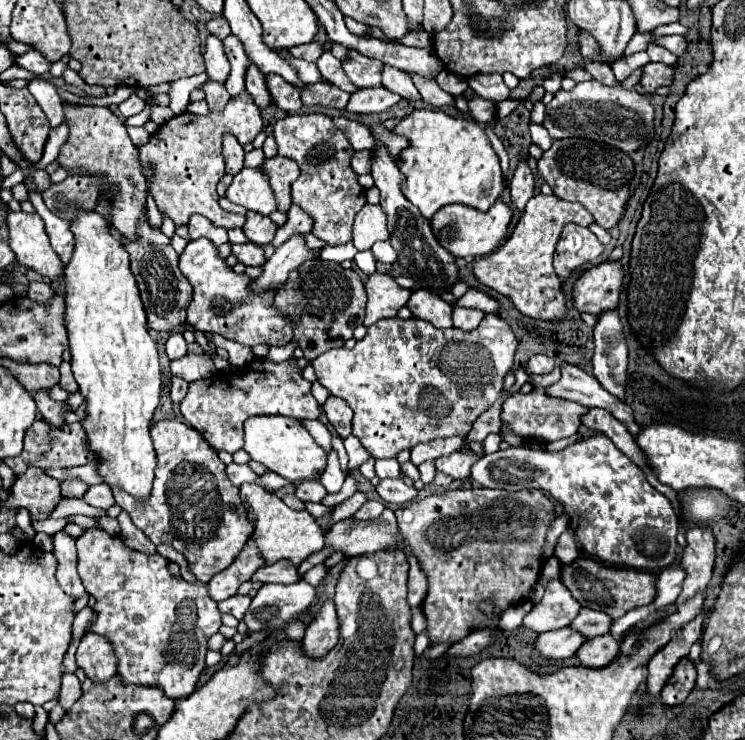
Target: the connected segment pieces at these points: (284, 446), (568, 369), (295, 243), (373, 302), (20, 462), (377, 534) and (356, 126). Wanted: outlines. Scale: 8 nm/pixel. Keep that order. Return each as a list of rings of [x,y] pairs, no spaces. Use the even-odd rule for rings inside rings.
[[[279,415],[249,417],[243,423],[243,429],[245,429],[243,449],[251,455],[251,459],[263,463],[269,471],[289,481],[311,479],[327,465],[327,453],[313,441],[309,431],[293,417],[279,417]]]
[[[561,363],[561,379],[555,385],[547,387],[545,393],[553,395],[553,397],[575,401],[575,403],[585,405],[585,407],[601,407],[601,409],[607,409],[619,421],[627,423],[627,429],[631,433],[637,433],[639,431],[639,425],[633,421],[631,407],[627,403],[619,401],[615,395],[607,393],[599,385],[599,381],[595,381],[593,375],[585,373],[577,365]]]
[[[295,235],[275,249],[273,257],[263,265],[263,273],[255,279],[255,289],[275,289],[287,281],[289,271],[311,259],[311,251],[303,243],[303,235]]]
[[[373,273],[367,279],[365,291],[367,291],[367,313],[363,321],[365,327],[377,323],[379,319],[395,317],[411,295],[411,291],[401,289],[393,277],[381,273]]]
[[[35,419],[35,423],[25,433],[25,447],[23,453],[15,459],[5,459],[15,475],[25,473],[29,467],[39,469],[57,469],[57,467],[75,467],[75,465],[87,465],[95,463],[95,455],[85,447],[85,433],[81,429],[81,423],[63,423],[59,429],[51,429],[43,419]]]
[[[385,509],[377,519],[357,521],[353,517],[337,521],[325,533],[325,547],[341,551],[345,557],[375,553],[393,547],[403,535],[397,531],[397,521],[391,509]]]
[[[333,117],[333,123],[347,135],[347,139],[353,139],[353,149],[355,151],[375,147],[375,139],[373,139],[369,127],[363,125],[361,121],[347,119],[347,117]]]

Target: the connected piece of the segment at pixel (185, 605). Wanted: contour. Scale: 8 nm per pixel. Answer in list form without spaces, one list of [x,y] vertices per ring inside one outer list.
[[[99,527],[85,529],[83,535],[77,537],[77,551],[77,569],[81,581],[87,593],[97,599],[93,607],[97,611],[97,619],[89,625],[89,631],[99,633],[111,641],[119,659],[117,677],[125,685],[161,687],[165,697],[175,701],[189,697],[205,669],[207,639],[221,627],[221,613],[217,603],[209,597],[207,585],[189,585],[187,581],[173,579],[167,571],[167,559],[163,555],[145,555],[129,549],[119,537],[113,537]]]

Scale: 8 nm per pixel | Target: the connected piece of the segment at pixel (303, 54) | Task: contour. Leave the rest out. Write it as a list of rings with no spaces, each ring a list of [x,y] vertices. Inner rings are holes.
[[[319,25],[319,31],[317,31],[317,41],[311,41],[311,43],[307,43],[307,45],[297,45],[297,47],[291,47],[289,51],[291,51],[291,55],[301,57],[301,59],[305,59],[305,61],[317,61],[317,59],[321,57],[321,53],[323,53],[325,39],[327,39],[325,29]]]

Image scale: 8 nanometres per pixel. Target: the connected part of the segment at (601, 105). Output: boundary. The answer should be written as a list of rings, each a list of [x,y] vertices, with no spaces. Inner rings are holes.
[[[583,81],[577,83],[571,91],[555,93],[553,101],[545,105],[543,127],[549,131],[553,139],[565,137],[587,137],[595,141],[603,141],[607,145],[615,145],[625,153],[643,149],[655,131],[653,125],[653,107],[647,97],[639,95],[635,89],[617,89],[601,85],[599,81]]]

